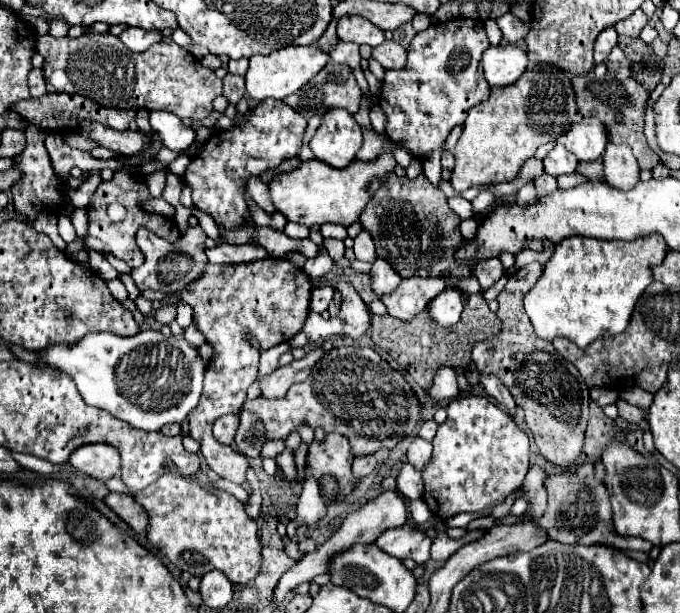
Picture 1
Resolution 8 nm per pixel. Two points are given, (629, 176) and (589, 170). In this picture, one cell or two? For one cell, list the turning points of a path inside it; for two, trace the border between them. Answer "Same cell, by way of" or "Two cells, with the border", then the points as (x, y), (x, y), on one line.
Two cells, with the border (602, 158), (604, 167), (604, 180)

